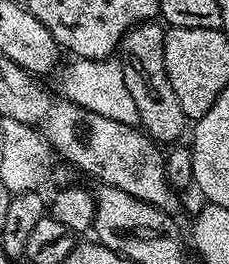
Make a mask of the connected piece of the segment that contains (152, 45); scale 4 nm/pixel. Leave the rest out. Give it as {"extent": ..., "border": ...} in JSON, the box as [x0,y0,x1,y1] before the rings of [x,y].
{"extent":[117,21,189,145],"border":[[[148,21],[130,27],[119,42],[117,62],[125,73],[127,95],[137,104],[138,126],[154,139],[156,144],[175,145],[189,127],[189,120],[181,111],[180,102],[169,83],[165,67],[165,27],[162,22]]]}

